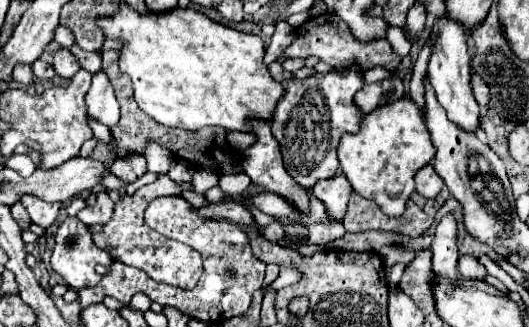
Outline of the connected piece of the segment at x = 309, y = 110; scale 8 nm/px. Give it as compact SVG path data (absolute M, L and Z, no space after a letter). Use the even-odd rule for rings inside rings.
M340 66L326 74L316 72L314 76L308 76L304 80L298 78L284 80L282 86L284 96L280 98L280 104L276 104L276 112L272 118L272 134L280 142L284 166L300 186L304 188L312 186L314 196L326 204L328 216L332 220L342 222L352 186L348 186L344 174L334 176L340 166L336 148L340 134L344 132L354 134L358 130L360 118L364 116L360 114L360 108L354 104L354 94L364 86L364 70L360 70L360 66Z

